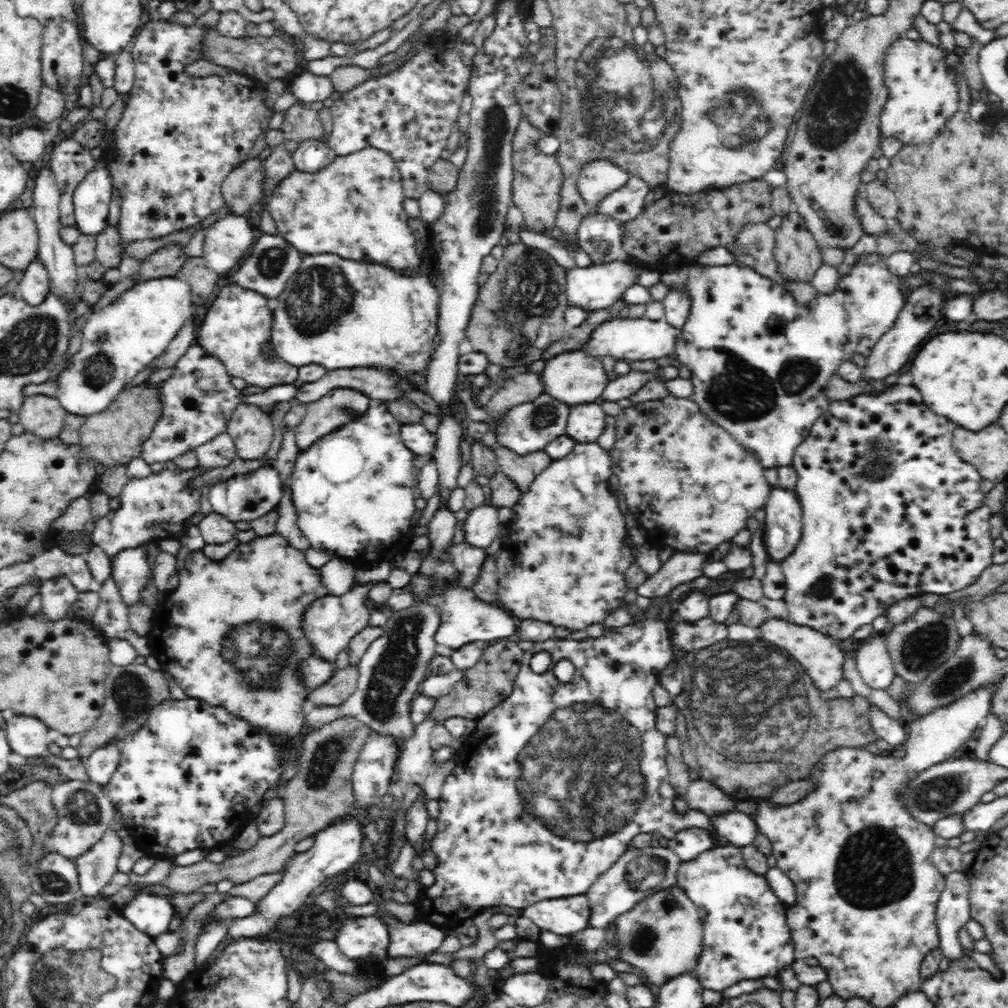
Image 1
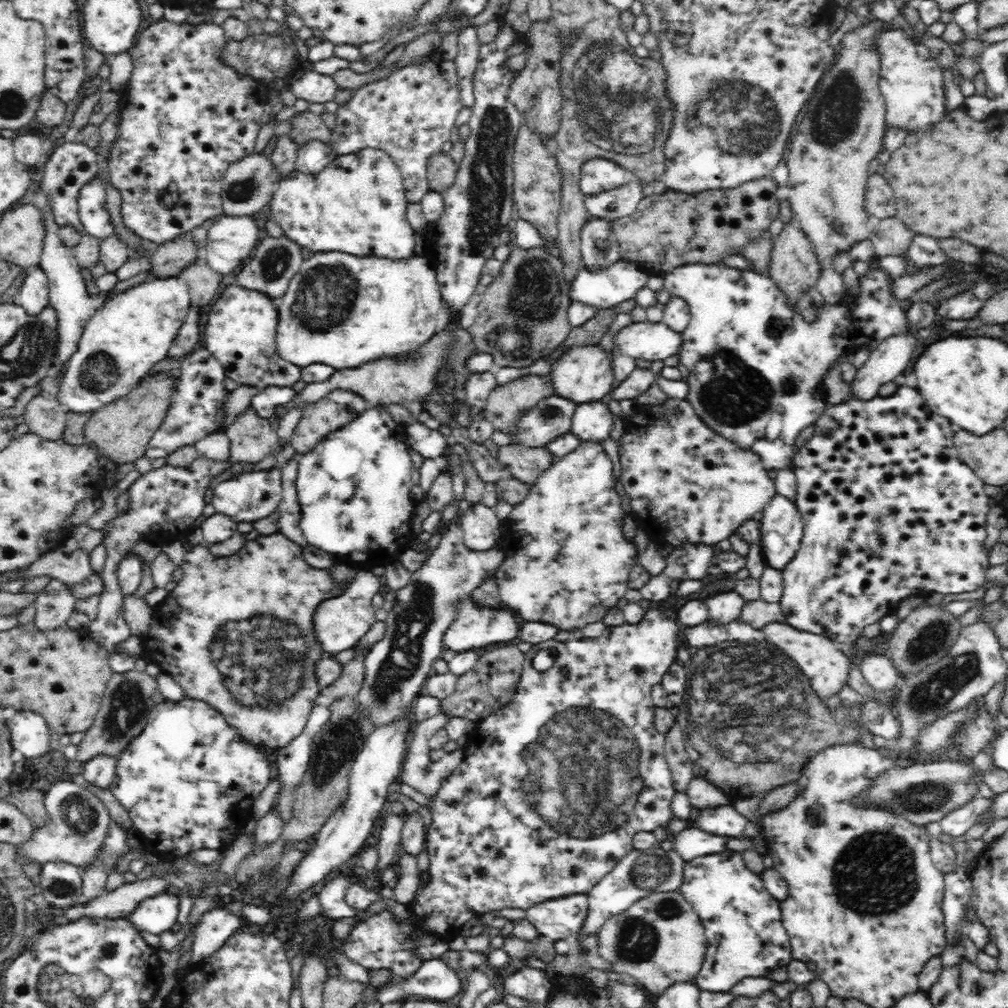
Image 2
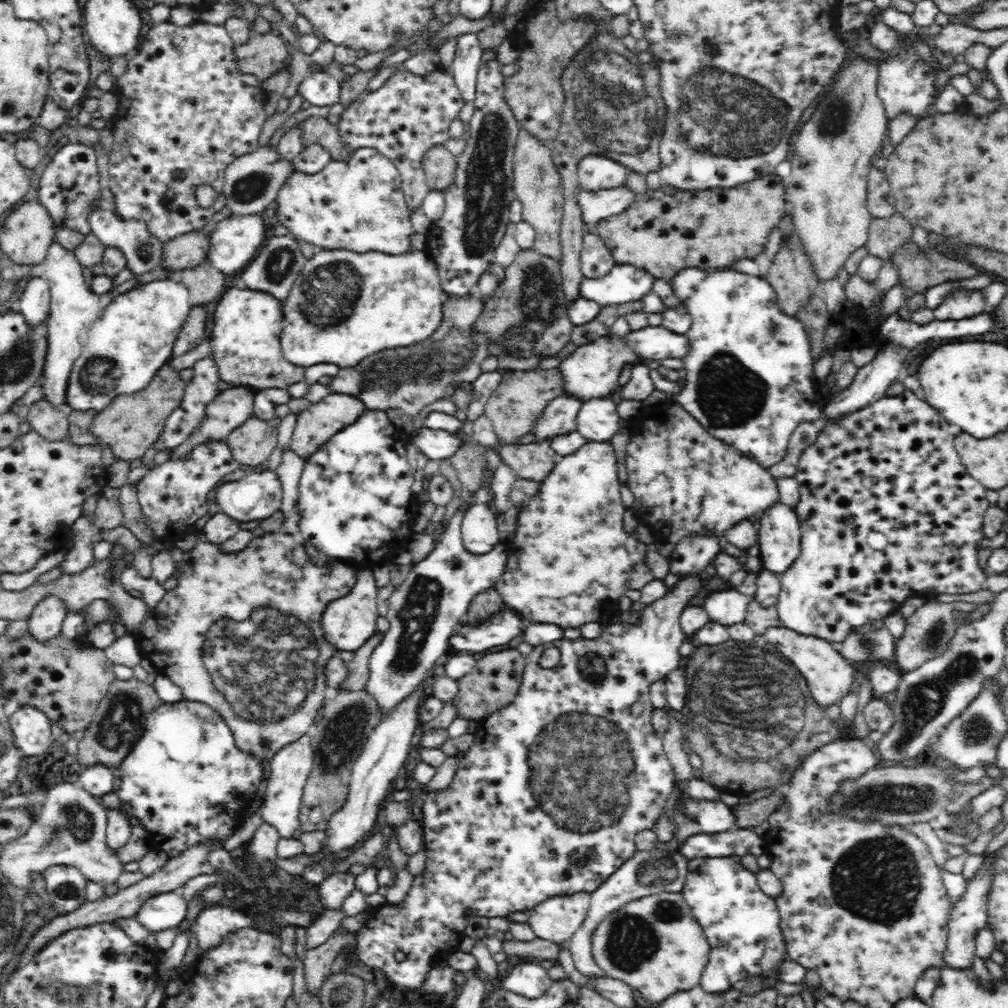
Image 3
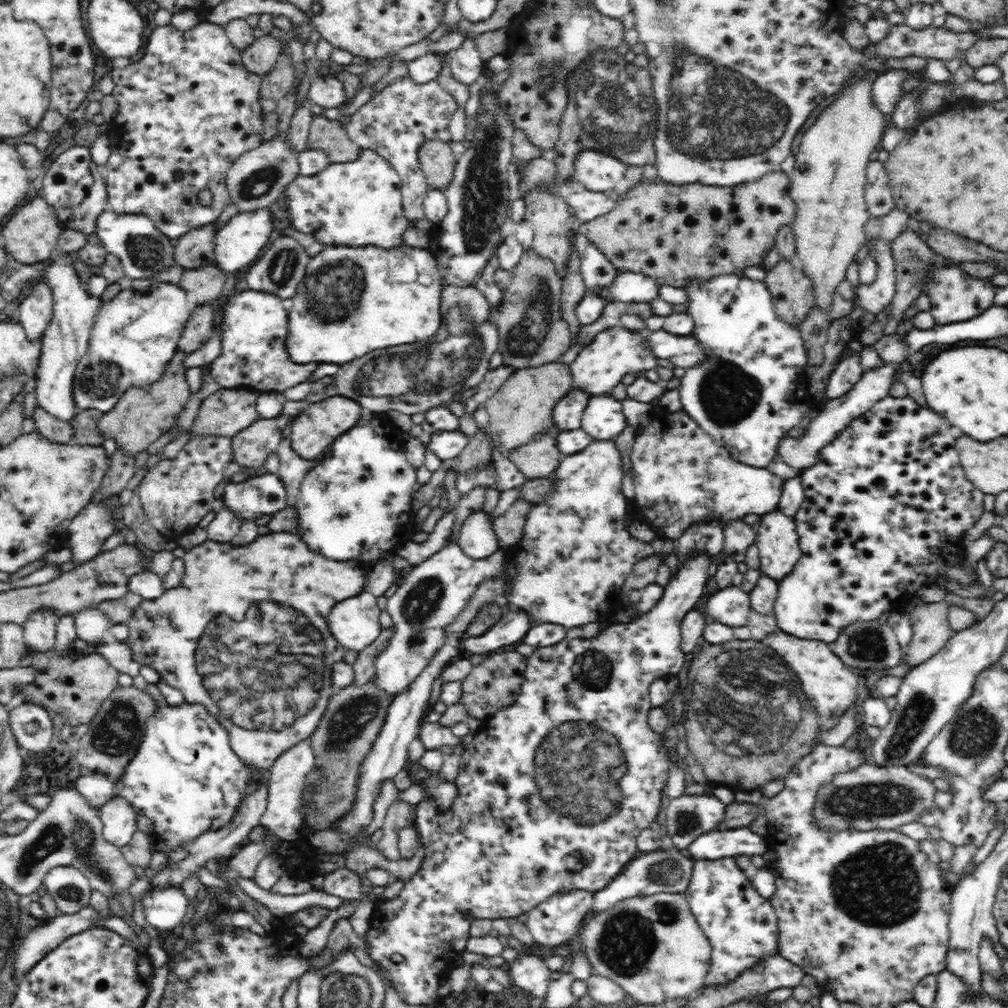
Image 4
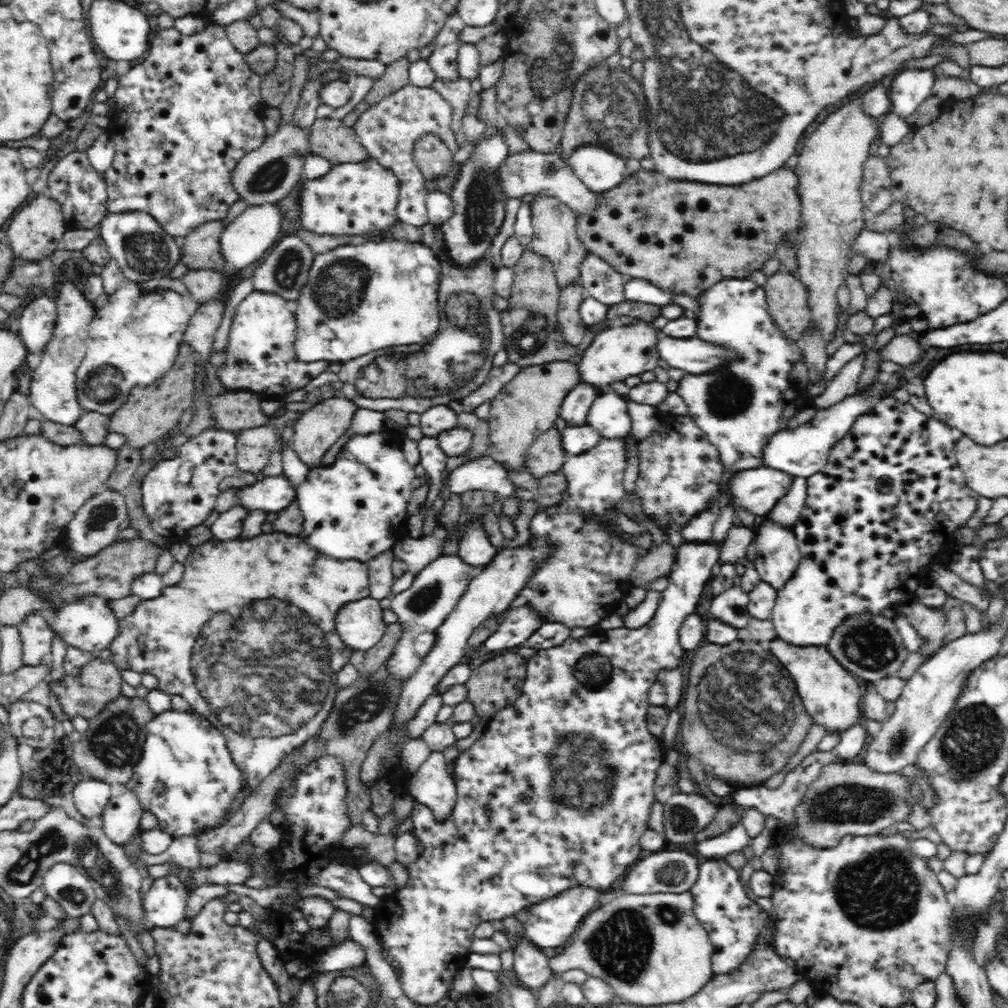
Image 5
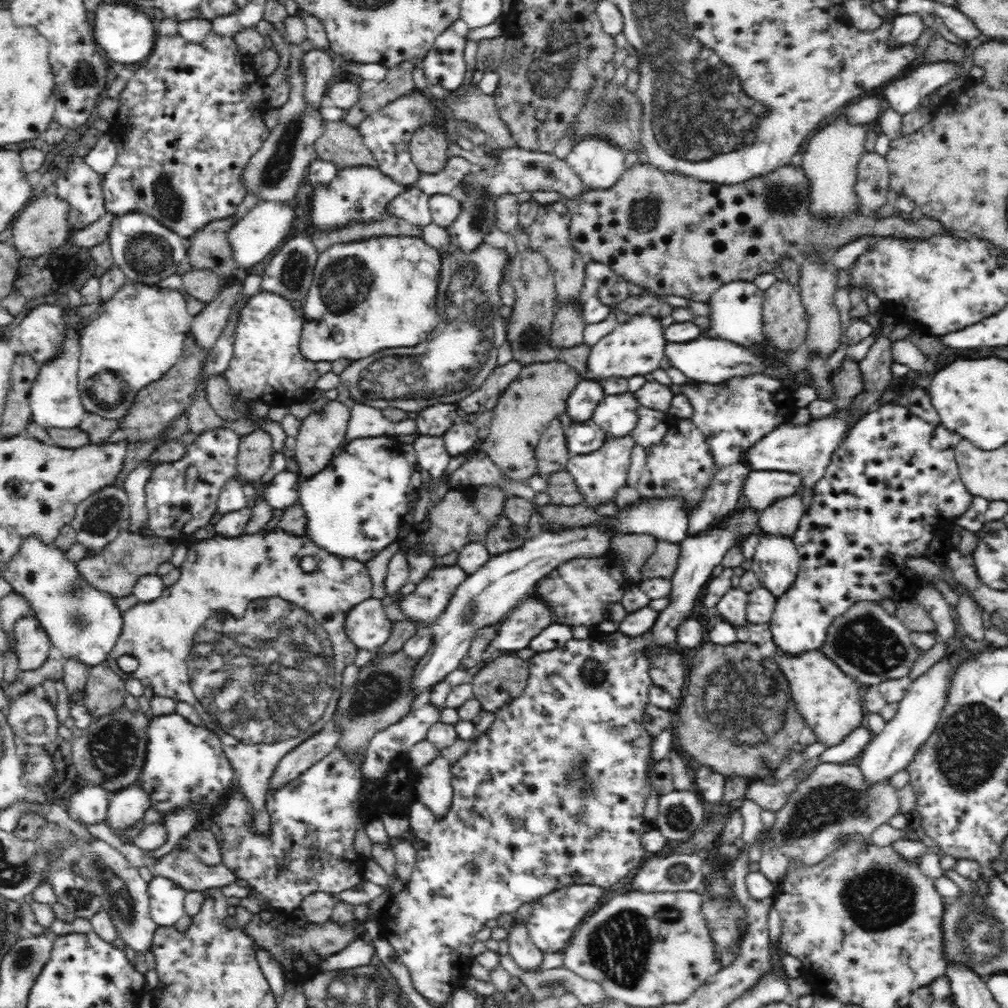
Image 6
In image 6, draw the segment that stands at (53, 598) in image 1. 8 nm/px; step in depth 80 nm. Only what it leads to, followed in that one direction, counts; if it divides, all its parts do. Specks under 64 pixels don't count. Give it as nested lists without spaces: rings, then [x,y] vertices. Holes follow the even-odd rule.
[[[38,617],[21,618],[12,631],[16,639],[20,670],[40,668],[48,660],[48,650],[52,641]]]

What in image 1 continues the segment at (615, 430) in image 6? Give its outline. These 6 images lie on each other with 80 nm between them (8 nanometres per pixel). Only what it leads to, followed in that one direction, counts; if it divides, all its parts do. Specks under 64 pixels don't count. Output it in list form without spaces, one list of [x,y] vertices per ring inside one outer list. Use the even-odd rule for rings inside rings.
[[[597,403],[578,405],[570,409],[566,424],[566,436],[574,443],[597,443],[604,428],[607,414]]]

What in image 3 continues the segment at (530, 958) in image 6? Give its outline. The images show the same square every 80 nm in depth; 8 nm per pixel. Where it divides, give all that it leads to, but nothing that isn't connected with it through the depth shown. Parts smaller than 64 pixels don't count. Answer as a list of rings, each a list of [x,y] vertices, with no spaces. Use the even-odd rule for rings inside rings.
[[[538,963],[517,964],[501,982],[499,987],[526,998],[540,998],[549,992],[553,979]]]

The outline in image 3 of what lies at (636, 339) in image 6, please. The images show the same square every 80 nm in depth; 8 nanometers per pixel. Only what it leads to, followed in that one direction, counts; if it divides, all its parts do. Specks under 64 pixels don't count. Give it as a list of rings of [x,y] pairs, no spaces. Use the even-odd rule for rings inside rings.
[[[609,334],[598,338],[596,342],[579,346],[557,366],[559,376],[563,380],[561,382],[562,394],[571,395],[573,398],[581,400],[582,403],[607,397],[618,386],[617,376],[626,361],[632,361],[635,365],[646,364],[650,370],[656,370],[660,366],[658,360],[647,360],[631,354],[631,350],[627,350],[623,344],[623,337]]]

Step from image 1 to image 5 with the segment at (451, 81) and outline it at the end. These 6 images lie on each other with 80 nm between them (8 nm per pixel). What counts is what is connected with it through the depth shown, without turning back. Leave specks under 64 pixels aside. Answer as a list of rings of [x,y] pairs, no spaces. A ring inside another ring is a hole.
[[[408,83],[389,92],[378,102],[363,110],[351,127],[357,142],[369,152],[369,156],[376,157],[384,167],[392,169],[398,176],[400,198],[396,213],[401,222],[419,227],[429,222],[425,205],[429,193],[428,184],[415,163],[414,146],[416,140],[434,134],[443,140],[454,154],[458,152],[460,145],[450,129],[452,113],[452,103],[442,97],[432,85],[420,87]]]

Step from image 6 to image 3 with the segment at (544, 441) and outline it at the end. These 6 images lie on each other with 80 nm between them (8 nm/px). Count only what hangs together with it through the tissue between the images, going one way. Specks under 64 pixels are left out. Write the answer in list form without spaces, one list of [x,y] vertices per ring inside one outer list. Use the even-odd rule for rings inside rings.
[[[550,441],[533,444],[507,444],[500,446],[502,462],[514,472],[517,479],[541,483],[554,468],[558,456],[550,447]]]

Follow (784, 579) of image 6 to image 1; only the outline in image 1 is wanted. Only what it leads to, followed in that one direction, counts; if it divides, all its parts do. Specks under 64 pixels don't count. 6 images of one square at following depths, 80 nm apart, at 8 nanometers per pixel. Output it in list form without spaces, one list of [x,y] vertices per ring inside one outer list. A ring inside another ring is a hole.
[[[772,487],[765,502],[766,518],[761,526],[768,557],[782,562],[796,548],[803,529],[800,499],[795,490]]]

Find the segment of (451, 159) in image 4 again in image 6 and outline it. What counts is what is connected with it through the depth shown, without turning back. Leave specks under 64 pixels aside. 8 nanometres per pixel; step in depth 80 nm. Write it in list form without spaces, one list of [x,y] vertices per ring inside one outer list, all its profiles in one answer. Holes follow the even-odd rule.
[[[430,127],[416,132],[409,143],[411,159],[423,174],[436,174],[446,168],[452,157],[448,148],[444,135]]]

